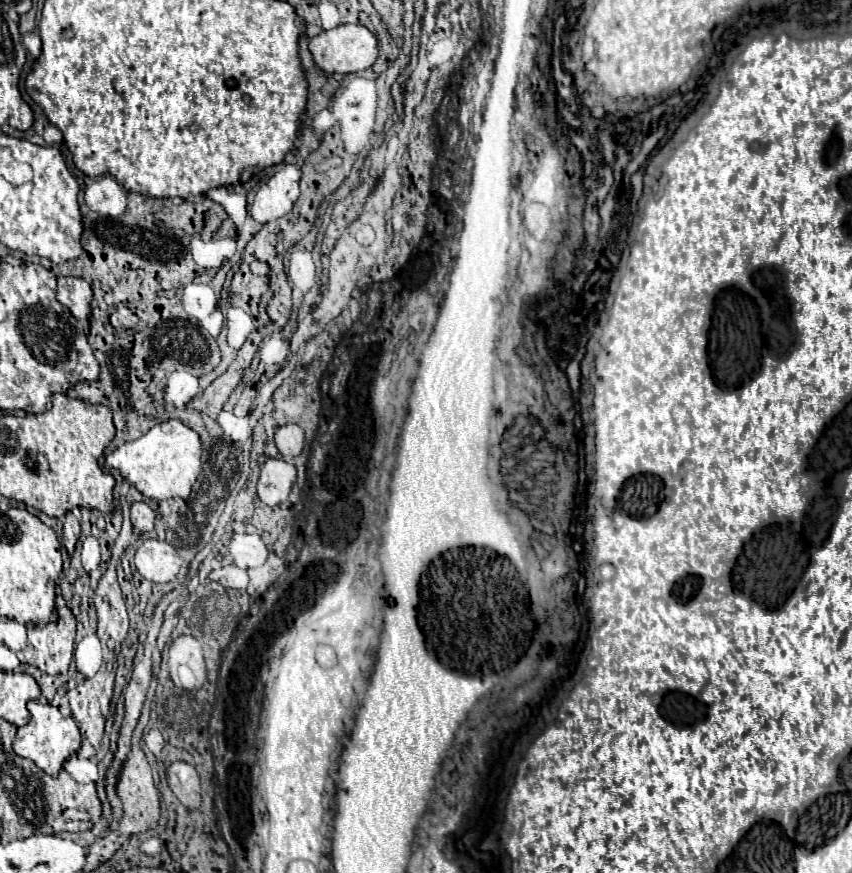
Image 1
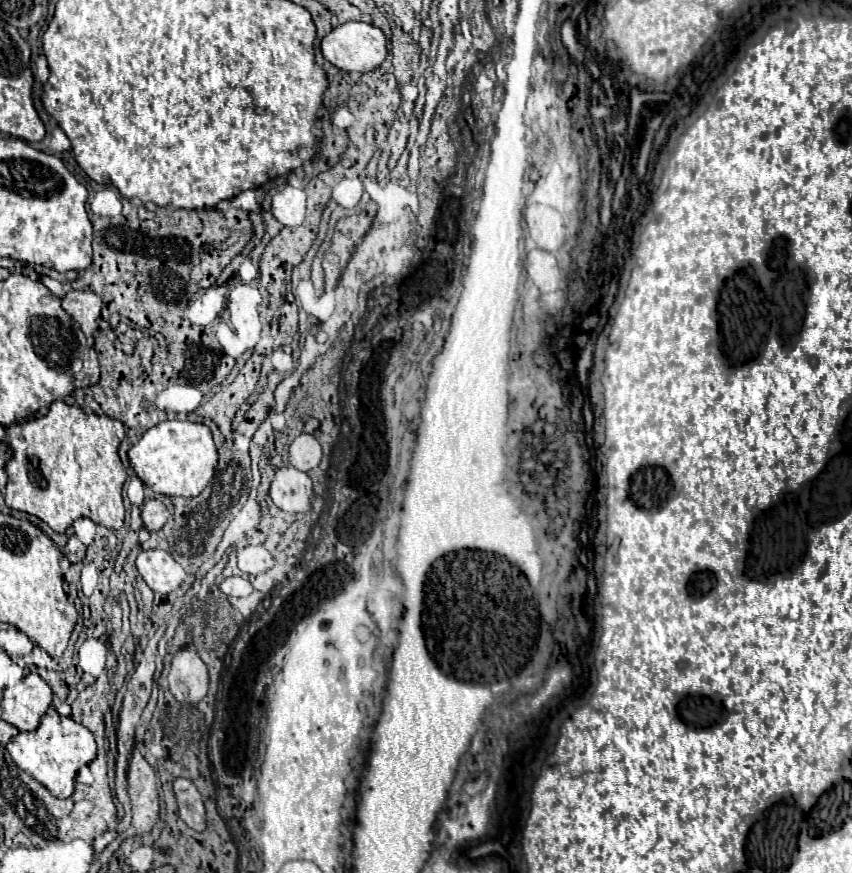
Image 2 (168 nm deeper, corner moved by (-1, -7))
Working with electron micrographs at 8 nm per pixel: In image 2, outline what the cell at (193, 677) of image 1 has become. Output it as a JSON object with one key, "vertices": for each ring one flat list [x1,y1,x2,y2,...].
{"vertices":[[182,649,176,653,172,661,172,669,168,675,170,693,178,701,198,703,208,693,208,671,198,653,190,649]]}

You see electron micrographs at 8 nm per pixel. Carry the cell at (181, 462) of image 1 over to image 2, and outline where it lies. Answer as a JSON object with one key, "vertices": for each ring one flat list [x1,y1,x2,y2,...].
{"vertices":[[162,421,150,427,140,441,128,451,130,465,136,475,160,495,180,495,180,497,196,497,214,477,214,467,218,465,218,449,212,437,212,431,204,423,192,421]]}

